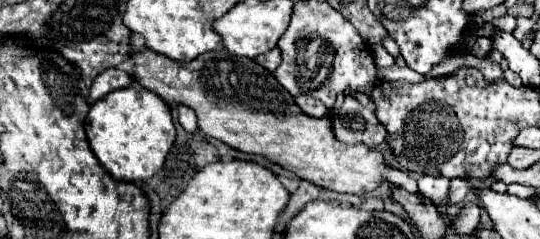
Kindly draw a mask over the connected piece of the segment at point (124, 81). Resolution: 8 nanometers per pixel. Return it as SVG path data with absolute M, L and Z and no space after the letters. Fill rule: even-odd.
M107 69L107 71L103 71L101 75L97 75L97 79L93 81L89 97L91 97L93 101L97 101L97 99L105 97L107 93L111 93L111 91L115 91L115 89L133 87L133 85L137 85L137 83L135 83L133 75L129 75L127 71L123 71L123 69Z

